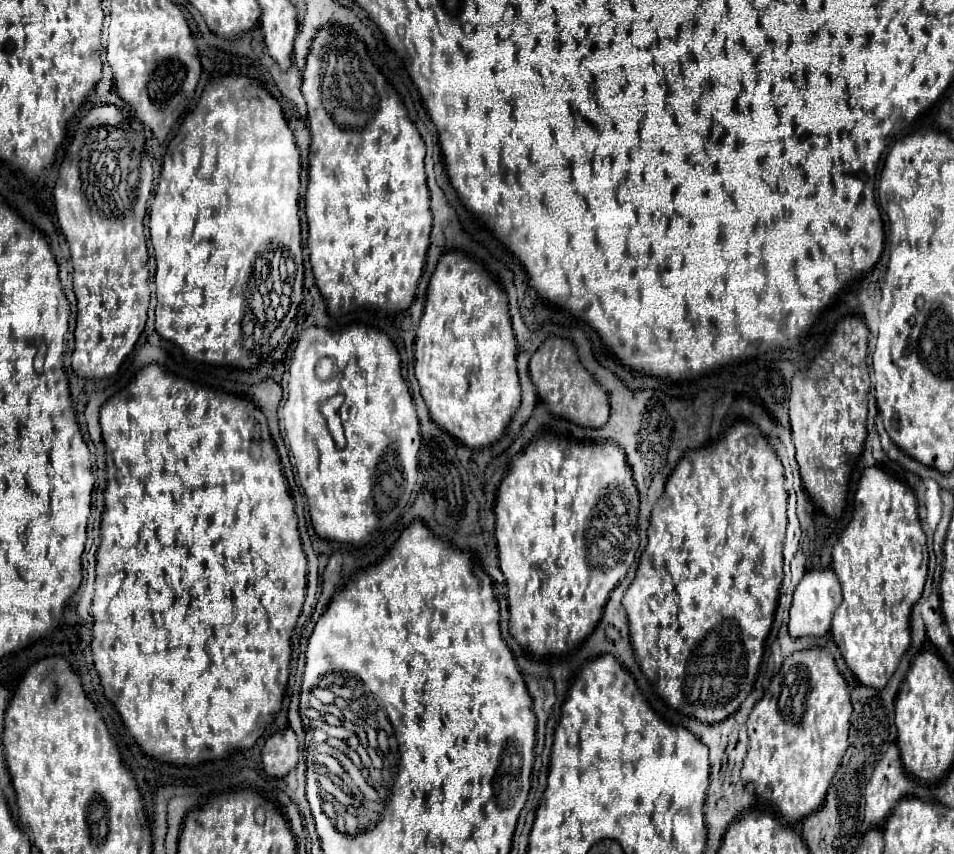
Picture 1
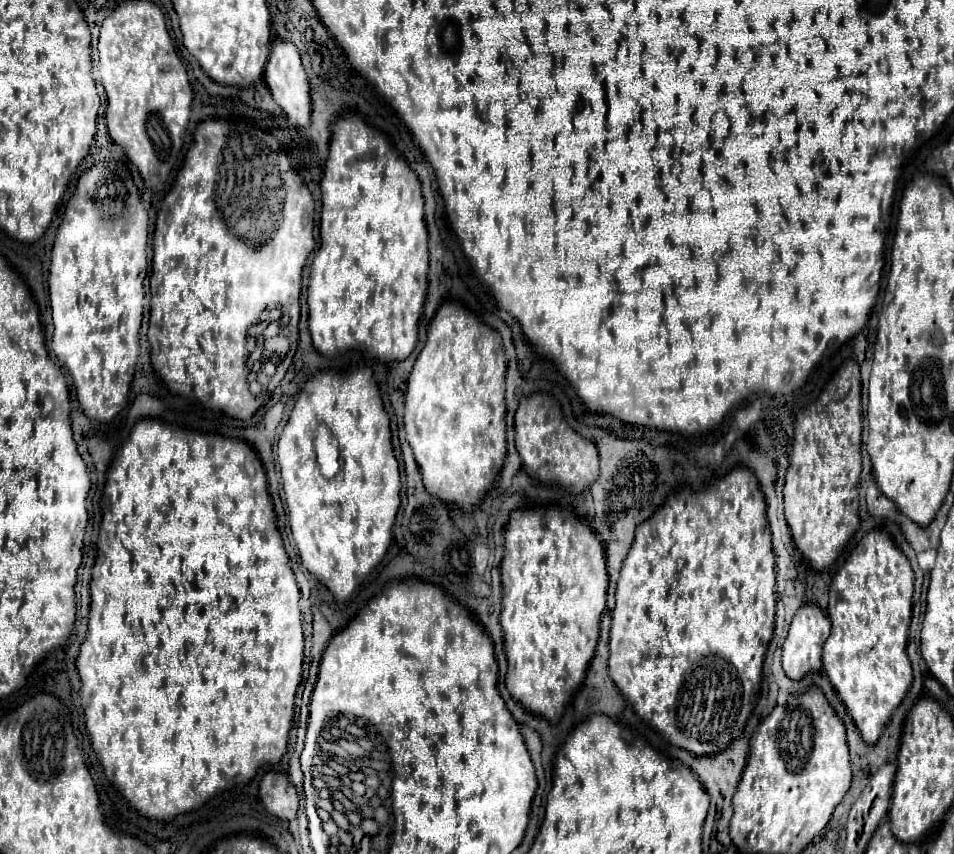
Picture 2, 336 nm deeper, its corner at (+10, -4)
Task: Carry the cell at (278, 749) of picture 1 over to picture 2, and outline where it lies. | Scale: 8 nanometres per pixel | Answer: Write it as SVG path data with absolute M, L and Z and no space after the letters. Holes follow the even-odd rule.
M269 772L261 780L261 800L269 814L281 820L295 820L299 808L299 796L295 786L289 782L285 774Z

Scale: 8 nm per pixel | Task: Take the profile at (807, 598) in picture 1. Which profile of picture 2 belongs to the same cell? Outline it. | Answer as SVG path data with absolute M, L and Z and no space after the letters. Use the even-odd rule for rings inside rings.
M819 606L799 608L783 644L783 668L791 680L803 680L809 672L821 670L823 642L829 638L829 632L829 618Z

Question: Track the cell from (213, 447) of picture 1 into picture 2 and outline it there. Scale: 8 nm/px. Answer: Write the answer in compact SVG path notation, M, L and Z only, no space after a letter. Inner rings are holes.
M141 420L131 430L129 440L120 447L107 472L101 510L103 520L91 580L89 632L77 656L85 728L105 776L127 800L127 804L149 820L167 822L179 814L201 808L215 794L225 792L239 782L253 780L257 768L263 764L281 762L287 752L289 730L295 716L295 694L303 670L303 626L299 610L301 590L287 562L287 552L275 524L263 464L249 442L213 434L193 434L161 420Z

